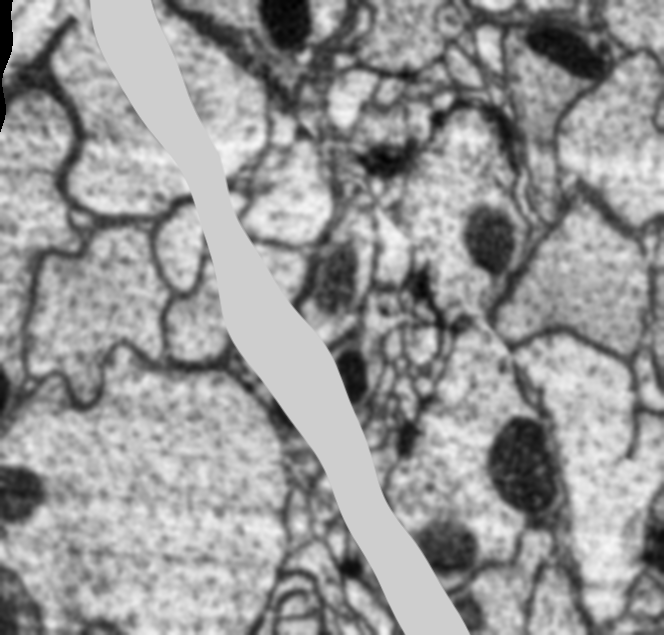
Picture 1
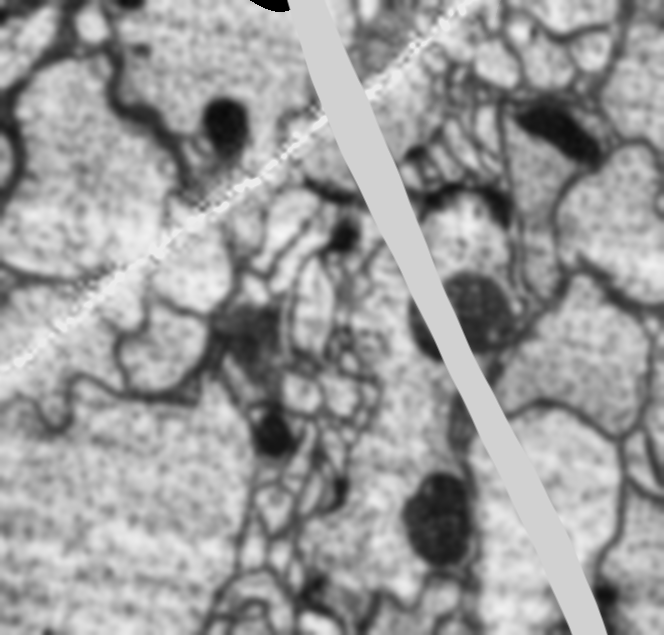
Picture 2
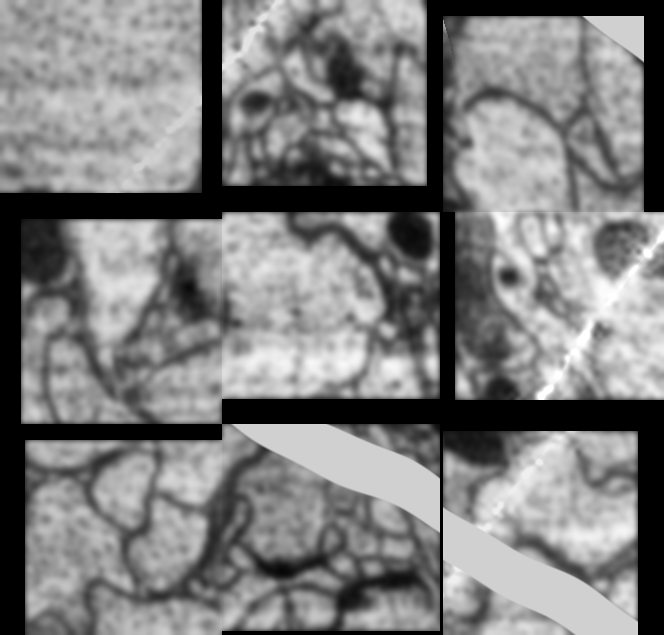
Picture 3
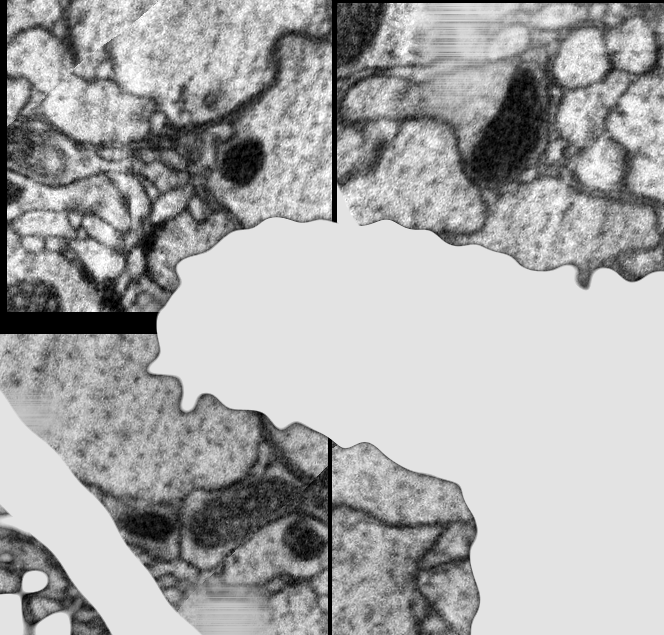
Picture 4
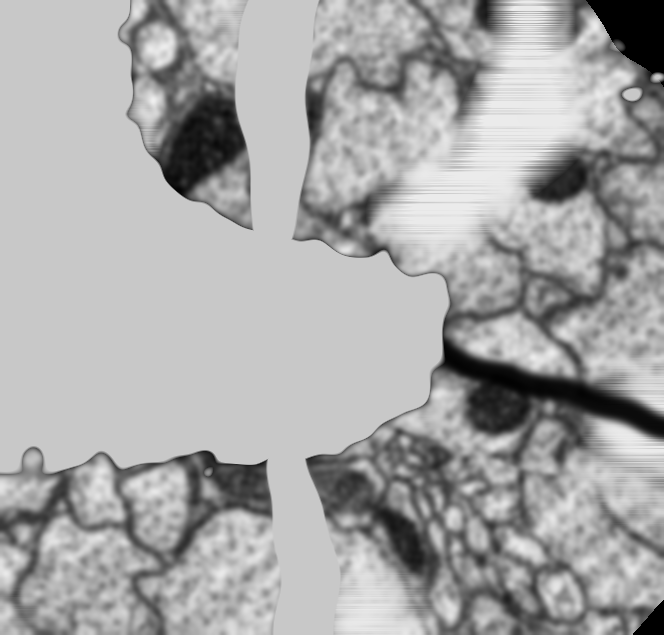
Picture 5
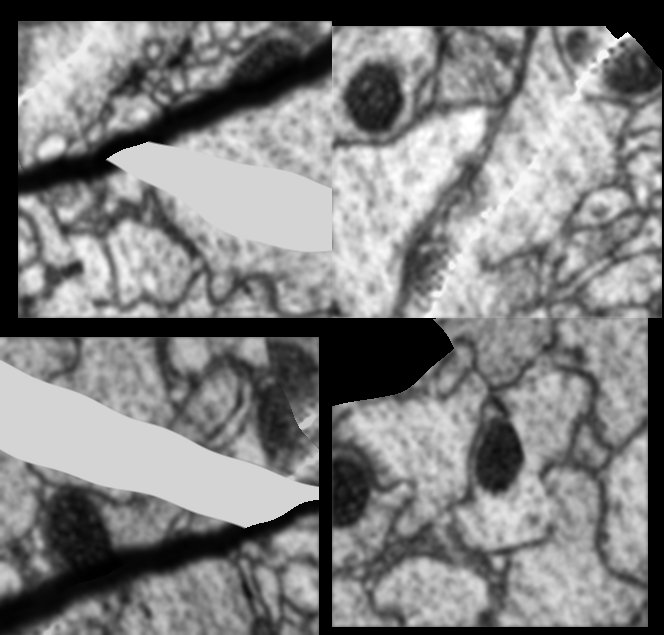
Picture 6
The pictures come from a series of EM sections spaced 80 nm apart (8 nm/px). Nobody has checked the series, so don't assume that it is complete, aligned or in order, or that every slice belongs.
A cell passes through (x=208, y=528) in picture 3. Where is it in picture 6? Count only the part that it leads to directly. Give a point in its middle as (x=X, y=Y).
(x=156, y=264)

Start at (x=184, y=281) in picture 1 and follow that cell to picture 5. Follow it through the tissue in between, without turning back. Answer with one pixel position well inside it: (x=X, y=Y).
(x=94, y=498)

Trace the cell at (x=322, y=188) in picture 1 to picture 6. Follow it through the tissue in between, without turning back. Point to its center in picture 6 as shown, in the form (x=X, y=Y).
(x=80, y=310)

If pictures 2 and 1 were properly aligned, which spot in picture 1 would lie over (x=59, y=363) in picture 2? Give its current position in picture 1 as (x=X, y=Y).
(x=106, y=325)

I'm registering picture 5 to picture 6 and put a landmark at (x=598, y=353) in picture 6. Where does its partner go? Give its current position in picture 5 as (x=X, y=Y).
(x=621, y=292)

